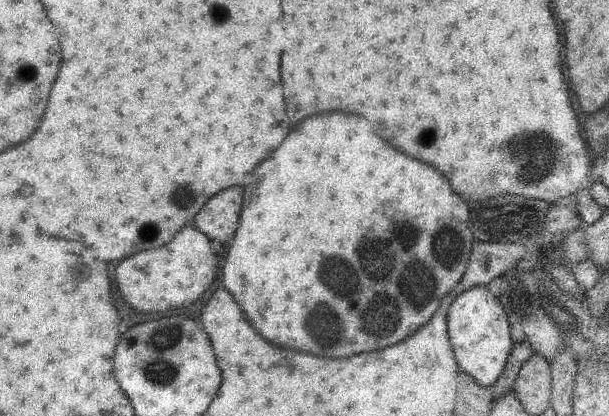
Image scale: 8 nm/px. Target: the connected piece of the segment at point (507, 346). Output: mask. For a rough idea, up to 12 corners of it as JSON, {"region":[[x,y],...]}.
{"region":[[488,286],[448,311],[459,370],[492,388],[514,341]]}

